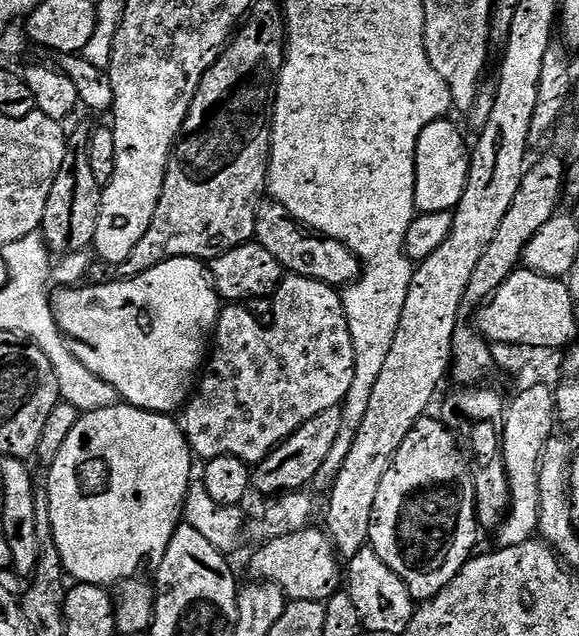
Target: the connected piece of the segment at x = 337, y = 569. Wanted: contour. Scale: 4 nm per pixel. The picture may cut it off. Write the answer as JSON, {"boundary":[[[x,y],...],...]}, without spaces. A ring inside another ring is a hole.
{"boundary":[[[312,529],[295,530],[267,539],[263,543],[264,547],[252,558],[252,570],[257,574],[257,579],[273,582],[293,602],[310,600],[326,603],[342,586],[342,562],[332,539],[323,529]]]}

